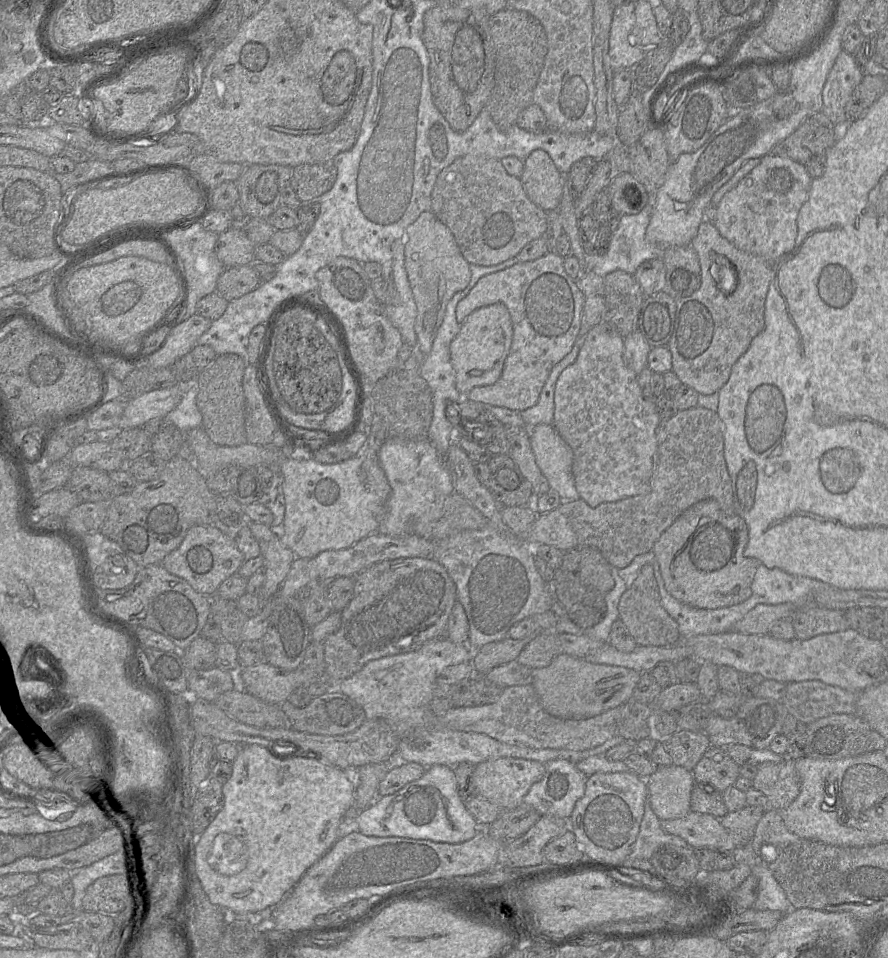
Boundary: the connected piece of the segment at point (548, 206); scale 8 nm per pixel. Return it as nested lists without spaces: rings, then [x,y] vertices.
[[[543,150],[532,151],[523,163],[519,179],[529,199],[545,211],[557,210],[563,194],[565,175],[558,171]]]

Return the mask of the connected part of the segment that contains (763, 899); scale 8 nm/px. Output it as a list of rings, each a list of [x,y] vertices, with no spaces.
[[[763,863],[752,864],[751,873],[758,878],[758,896],[753,908],[757,910],[779,910],[783,913],[797,909],[792,908],[785,891]]]

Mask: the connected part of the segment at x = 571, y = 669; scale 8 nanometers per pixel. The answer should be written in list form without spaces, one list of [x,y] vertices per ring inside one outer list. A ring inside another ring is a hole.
[[[564,652],[544,668],[533,669],[532,686],[544,710],[557,718],[582,720],[628,703],[641,673],[635,670],[596,664]]]

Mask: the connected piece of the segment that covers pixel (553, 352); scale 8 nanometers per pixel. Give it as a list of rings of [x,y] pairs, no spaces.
[[[548,252],[536,260],[484,275],[459,301],[456,318],[460,324],[474,310],[496,303],[507,307],[513,324],[512,344],[501,376],[494,384],[471,389],[468,399],[517,412],[537,403],[552,368],[571,352],[581,328],[585,297],[577,280],[565,271],[563,258]]]

